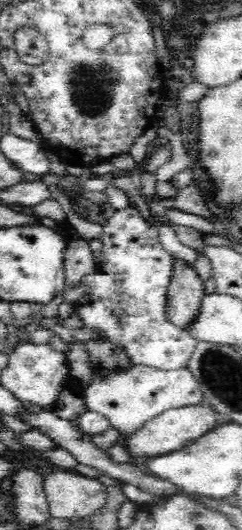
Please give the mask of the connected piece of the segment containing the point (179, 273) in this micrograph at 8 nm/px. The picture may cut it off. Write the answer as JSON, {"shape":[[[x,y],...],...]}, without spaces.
{"shape":[[[172,261],[170,285],[167,285],[167,315],[173,325],[188,329],[199,312],[204,280],[184,261]]]}

